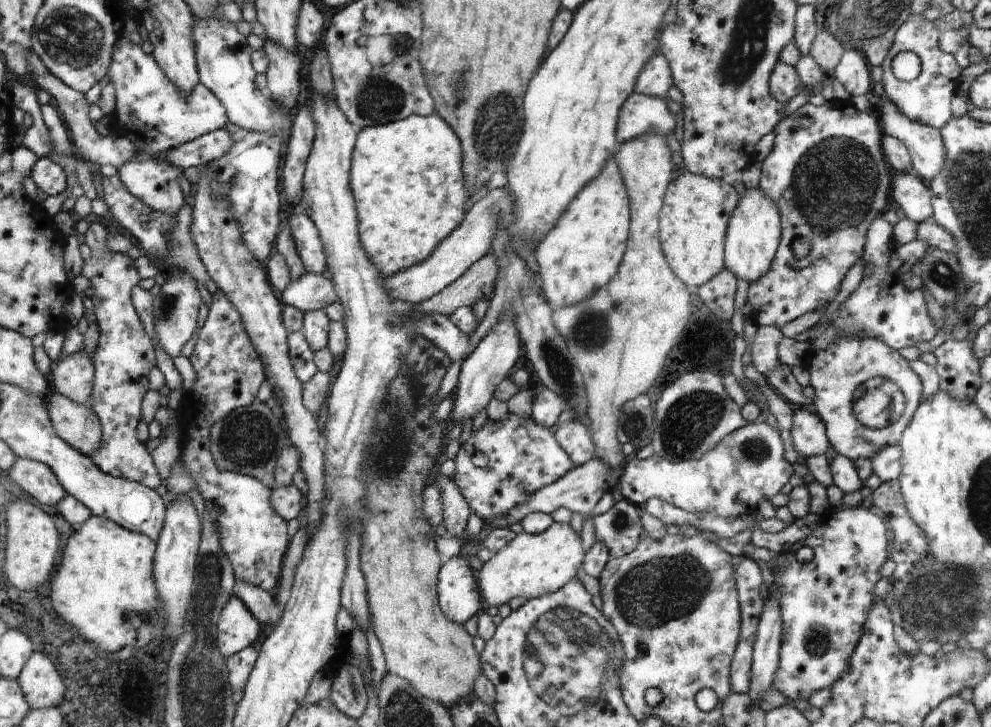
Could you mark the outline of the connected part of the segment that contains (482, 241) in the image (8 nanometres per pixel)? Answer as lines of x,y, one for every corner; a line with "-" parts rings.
506,186
487,191
479,201
473,202
462,223
435,248
430,258
383,280
387,293
392,299
415,305
438,295
440,291
466,274
484,255
492,252
492,244
496,240
497,233
502,230
509,232
515,224
517,219
515,208
515,196
508,192

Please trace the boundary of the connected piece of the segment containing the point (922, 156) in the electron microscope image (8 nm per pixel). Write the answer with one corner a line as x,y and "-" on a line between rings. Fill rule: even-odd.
879,92
873,96
875,107
880,111
878,120
881,130
906,145
911,156
912,171
928,184
945,164
945,146
940,131
920,121
909,119
884,93

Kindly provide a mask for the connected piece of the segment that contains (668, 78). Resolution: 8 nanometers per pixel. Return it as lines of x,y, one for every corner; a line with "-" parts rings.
661,54
651,59
643,68
642,74
636,80
635,91
650,96
666,96
674,82
670,62

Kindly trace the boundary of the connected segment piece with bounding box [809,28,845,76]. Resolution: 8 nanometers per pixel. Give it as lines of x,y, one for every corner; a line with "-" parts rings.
825,28
818,31
816,38
809,48
809,55
816,64
829,76
832,74
838,62
840,62
845,46
833,38
832,33

